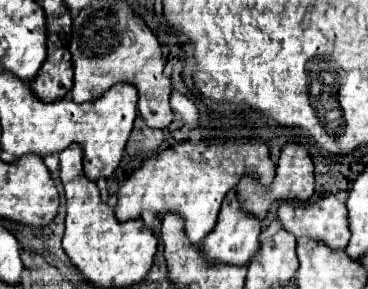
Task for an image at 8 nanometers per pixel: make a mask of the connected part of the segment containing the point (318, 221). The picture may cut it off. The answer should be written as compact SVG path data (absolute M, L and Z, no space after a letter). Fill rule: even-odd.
M326 195L314 205L282 203L278 219L294 237L316 237L342 251L350 241L348 209L336 195Z

